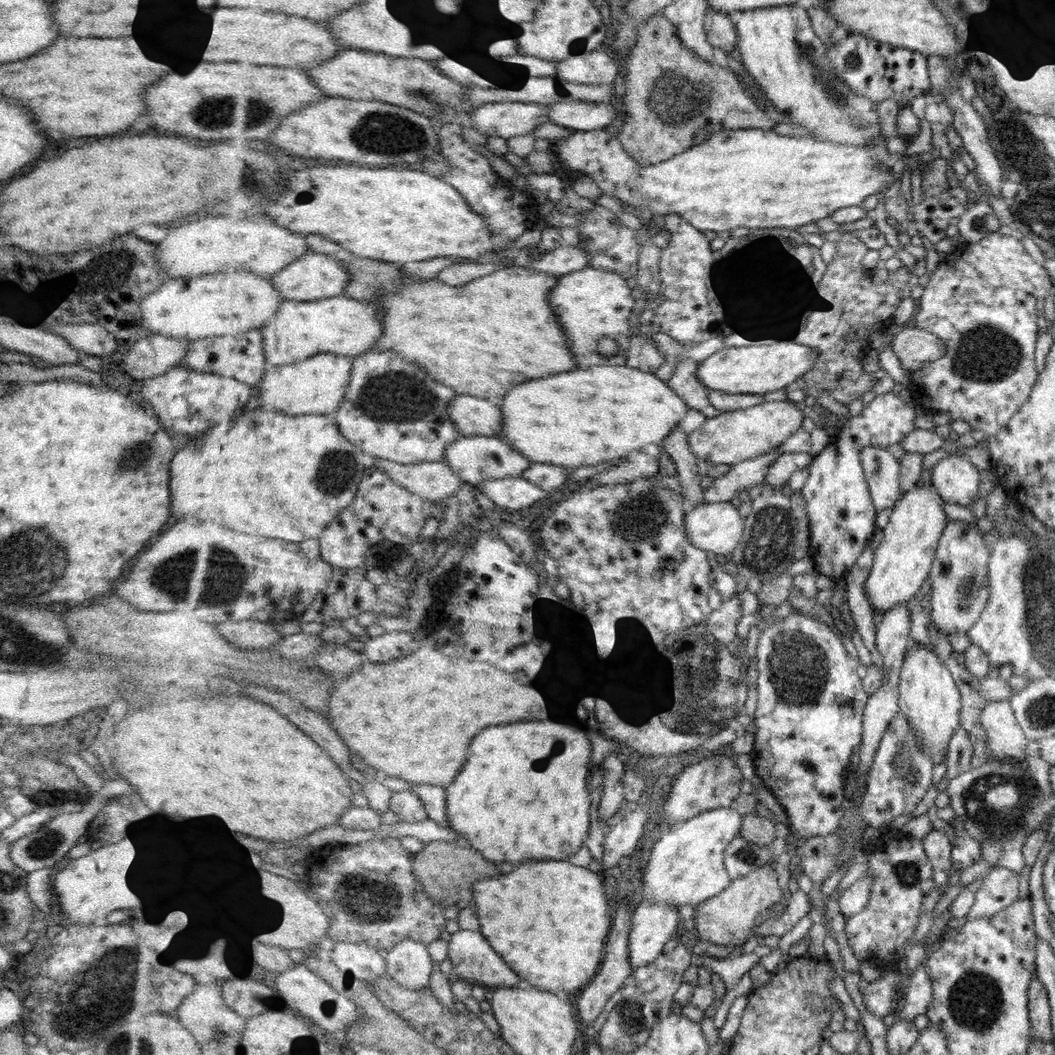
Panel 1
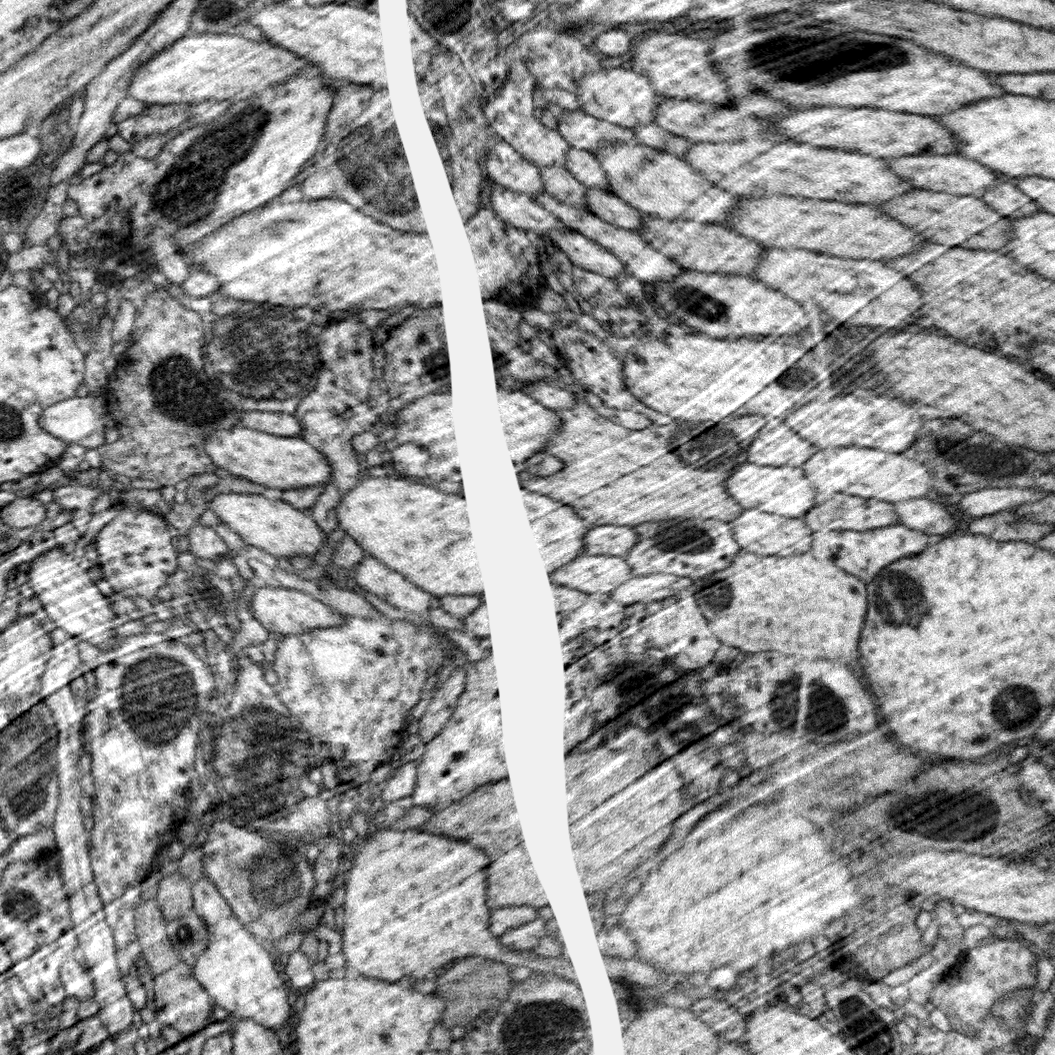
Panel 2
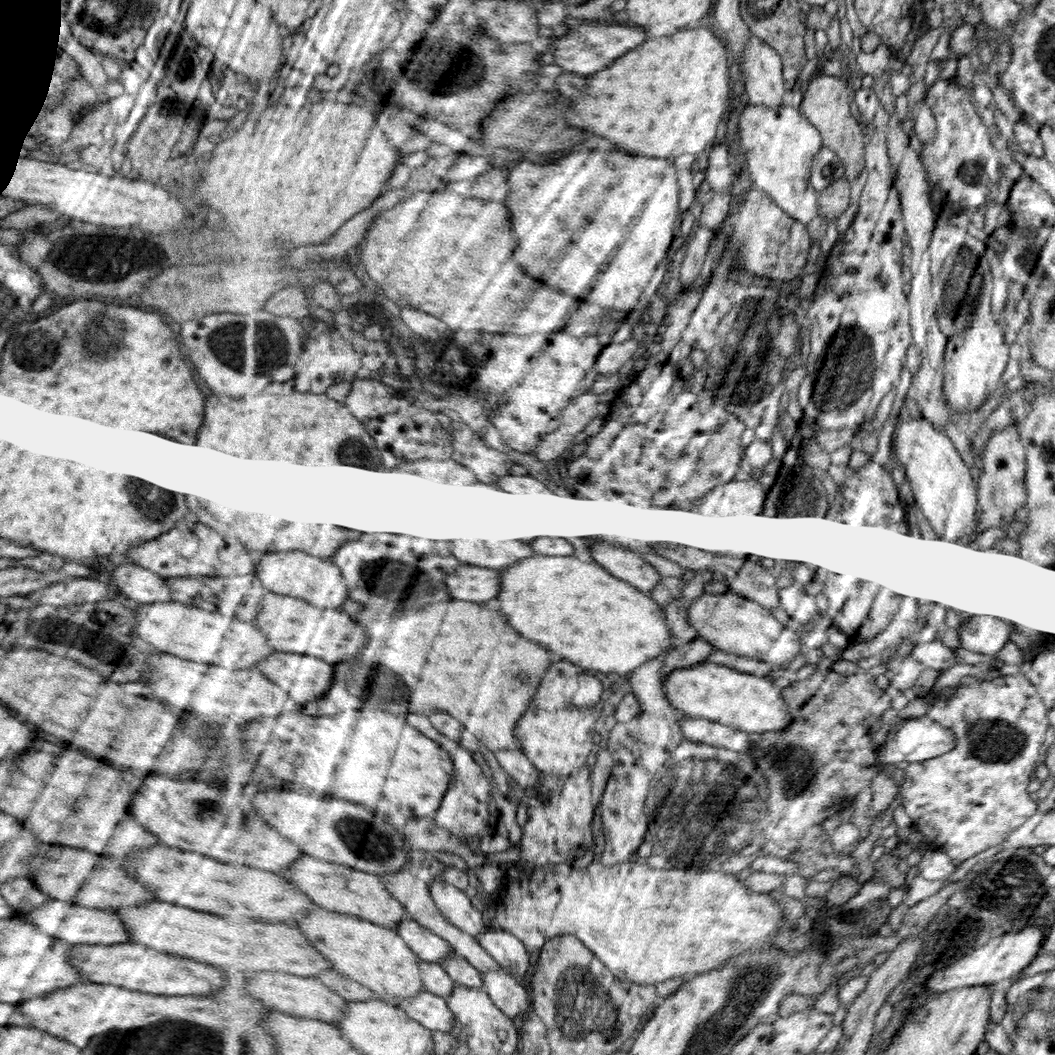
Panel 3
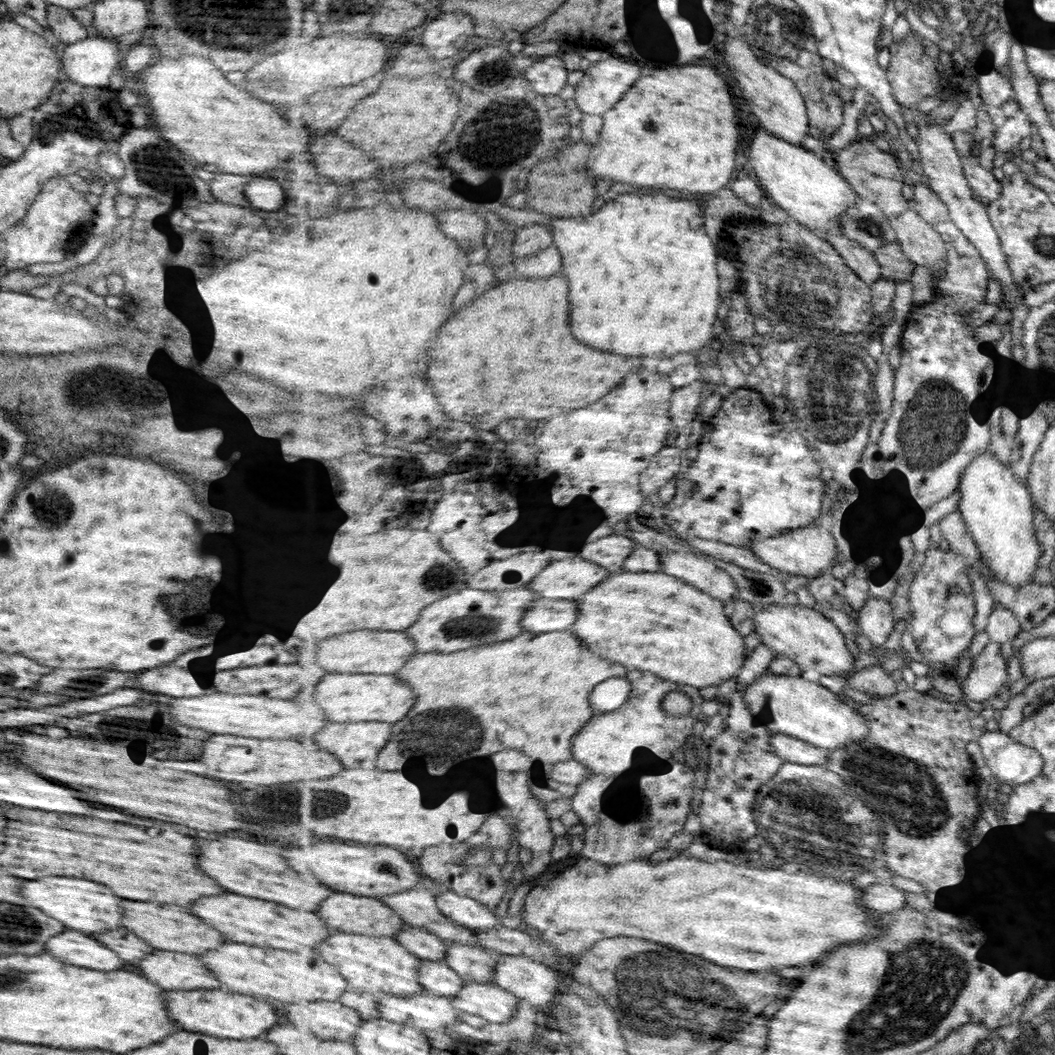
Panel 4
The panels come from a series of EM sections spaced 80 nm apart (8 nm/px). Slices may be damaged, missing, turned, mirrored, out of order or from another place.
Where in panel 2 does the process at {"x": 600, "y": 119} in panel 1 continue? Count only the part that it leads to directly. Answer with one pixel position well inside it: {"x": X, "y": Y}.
{"x": 507, "y": 205}

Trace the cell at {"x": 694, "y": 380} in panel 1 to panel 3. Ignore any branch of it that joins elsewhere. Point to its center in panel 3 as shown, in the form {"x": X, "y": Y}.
{"x": 691, "y": 655}

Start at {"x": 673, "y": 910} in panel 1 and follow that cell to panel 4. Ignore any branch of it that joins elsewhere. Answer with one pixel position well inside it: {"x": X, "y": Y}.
{"x": 776, "y": 100}

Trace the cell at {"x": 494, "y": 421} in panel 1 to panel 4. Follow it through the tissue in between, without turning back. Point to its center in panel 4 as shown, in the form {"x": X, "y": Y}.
{"x": 548, "y": 615}

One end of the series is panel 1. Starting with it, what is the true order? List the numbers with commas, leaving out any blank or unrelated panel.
1, 3, 2, 4

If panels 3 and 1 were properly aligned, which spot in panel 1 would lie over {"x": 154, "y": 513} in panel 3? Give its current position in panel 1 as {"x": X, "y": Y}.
{"x": 140, "y": 439}

